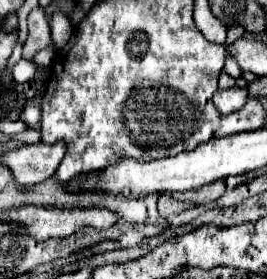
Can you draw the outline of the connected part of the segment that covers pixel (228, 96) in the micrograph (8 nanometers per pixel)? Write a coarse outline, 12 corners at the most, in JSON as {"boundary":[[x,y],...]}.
{"boundary":[[219,89],[213,103],[223,115],[247,103],[247,91]]}

